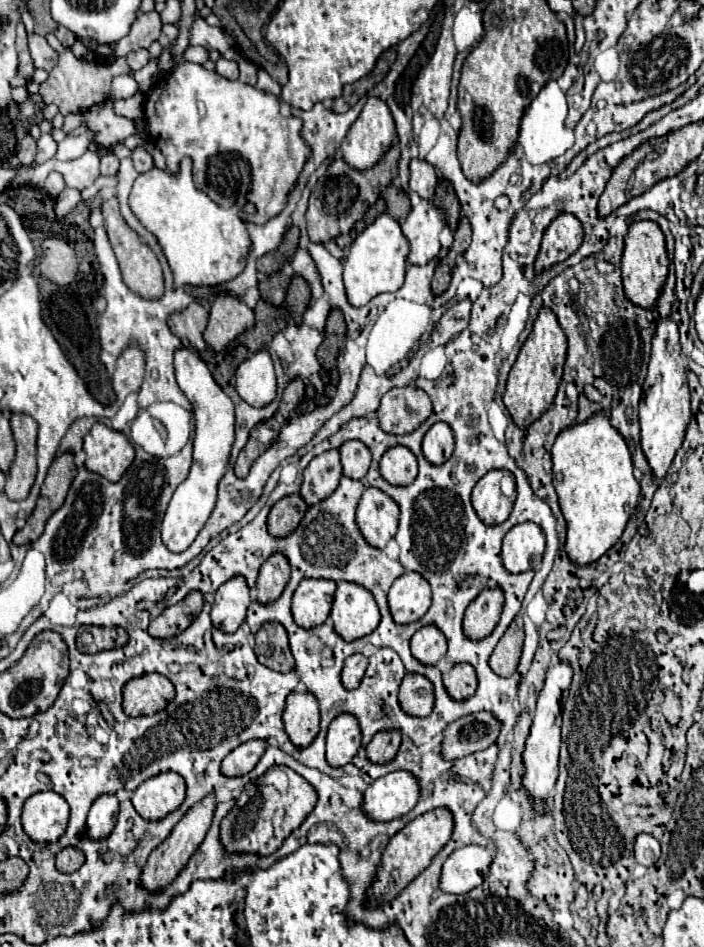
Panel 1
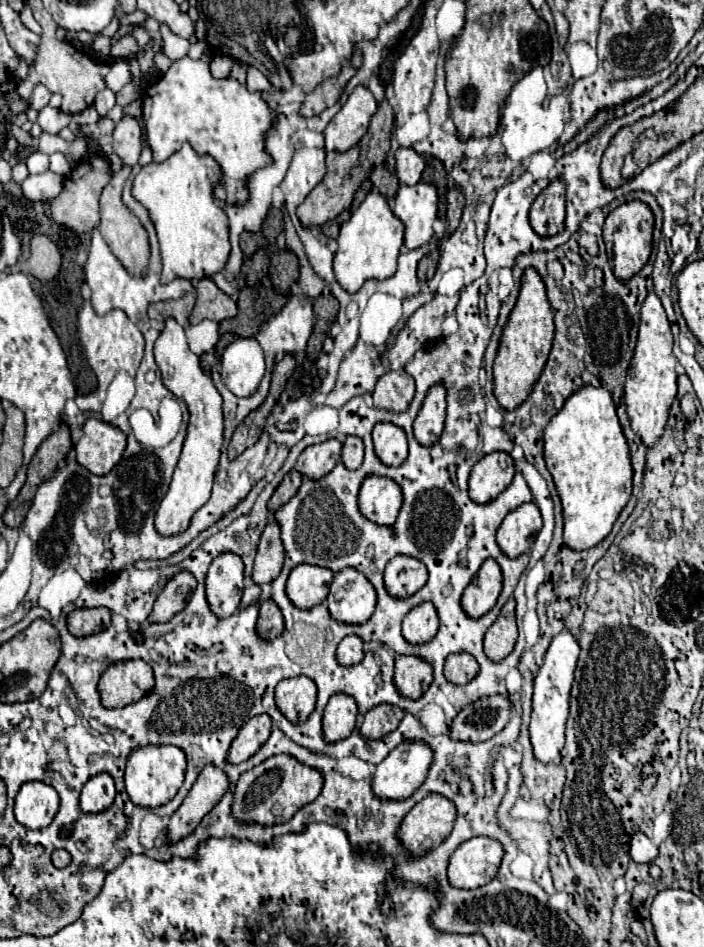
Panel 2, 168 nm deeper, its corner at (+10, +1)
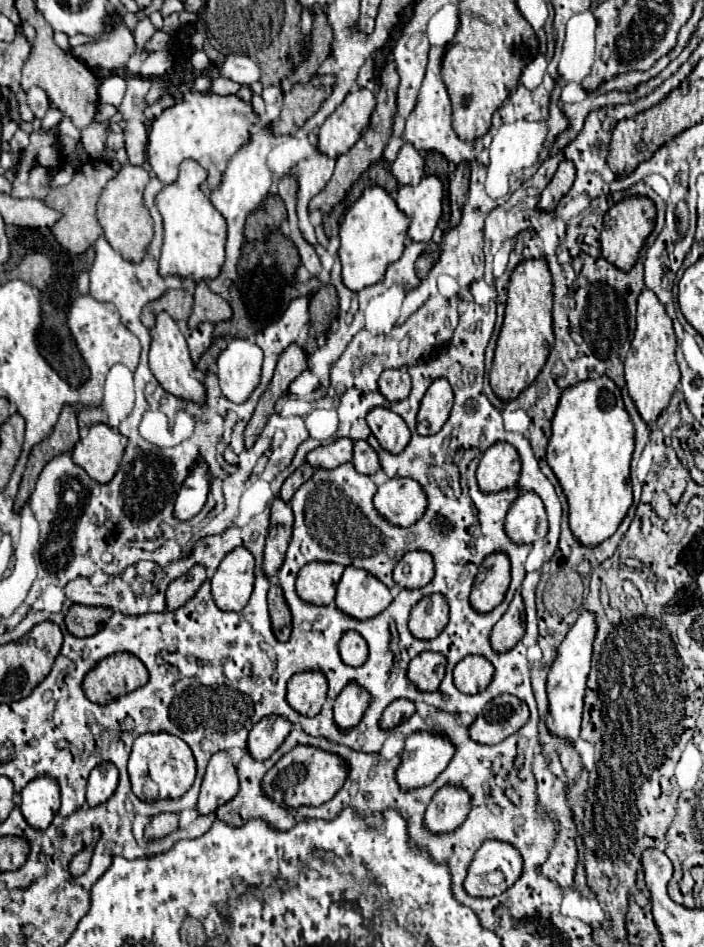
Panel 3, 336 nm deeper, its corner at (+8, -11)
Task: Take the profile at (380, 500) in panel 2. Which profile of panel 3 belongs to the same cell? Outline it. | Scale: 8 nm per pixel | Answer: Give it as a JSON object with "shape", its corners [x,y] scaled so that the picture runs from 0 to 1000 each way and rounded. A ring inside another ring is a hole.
{"shape":[[[551,506],[531,523],[534,540],[563,556],[582,556],[605,540],[605,521],[588,506]]]}

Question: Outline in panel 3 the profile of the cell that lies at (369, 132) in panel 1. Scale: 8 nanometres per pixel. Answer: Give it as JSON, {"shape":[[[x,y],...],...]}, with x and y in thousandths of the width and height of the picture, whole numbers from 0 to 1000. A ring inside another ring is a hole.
{"shape":[[[523,94],[500,96],[489,109],[455,134],[455,159],[474,159],[474,164],[494,162],[526,132],[534,105]]]}

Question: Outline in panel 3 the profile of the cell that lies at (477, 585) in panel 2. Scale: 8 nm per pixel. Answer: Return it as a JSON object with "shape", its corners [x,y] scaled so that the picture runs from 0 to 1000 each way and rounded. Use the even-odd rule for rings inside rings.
{"shape":[[[699,584],[682,599],[682,609],[673,616],[668,639],[679,647],[696,647],[707,641],[724,618],[724,592],[713,584]]]}

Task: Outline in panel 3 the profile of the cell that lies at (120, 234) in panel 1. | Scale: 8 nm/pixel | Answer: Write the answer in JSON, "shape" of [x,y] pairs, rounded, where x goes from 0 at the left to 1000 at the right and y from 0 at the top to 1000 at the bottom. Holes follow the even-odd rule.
{"shape":[[[176,174],[139,212],[139,233],[148,242],[151,254],[162,265],[168,265],[179,276],[188,278],[199,278],[205,273],[205,267],[216,254],[216,233],[207,225],[207,219],[202,216],[202,202],[207,197],[207,191],[210,183],[202,176]]]}

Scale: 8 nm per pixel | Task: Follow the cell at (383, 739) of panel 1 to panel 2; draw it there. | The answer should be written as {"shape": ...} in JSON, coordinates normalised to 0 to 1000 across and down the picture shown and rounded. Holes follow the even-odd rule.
{"shape":[[[534,744],[517,755],[511,774],[520,780],[543,780],[548,774],[565,768],[574,755],[574,749],[563,749],[563,744]]]}

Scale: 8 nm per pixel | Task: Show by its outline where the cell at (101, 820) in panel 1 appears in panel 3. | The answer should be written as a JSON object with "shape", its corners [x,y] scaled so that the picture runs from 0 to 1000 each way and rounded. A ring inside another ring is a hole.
{"shape":[[[139,808],[128,820],[122,831],[122,848],[128,852],[139,852],[151,848],[168,831],[168,812],[162,808]]]}

